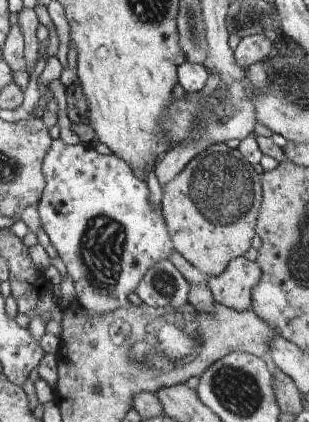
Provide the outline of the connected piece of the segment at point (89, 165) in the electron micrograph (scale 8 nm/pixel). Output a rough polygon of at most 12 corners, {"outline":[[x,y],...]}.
{"outline":[[53,140],[40,225],[87,314],[175,252],[146,179]]}

